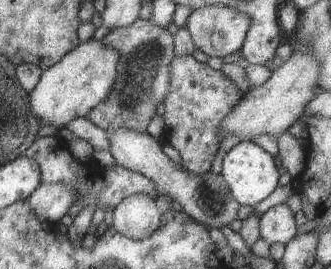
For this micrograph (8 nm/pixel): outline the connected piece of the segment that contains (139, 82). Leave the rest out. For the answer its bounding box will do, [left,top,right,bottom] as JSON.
[88,18,177,132]

